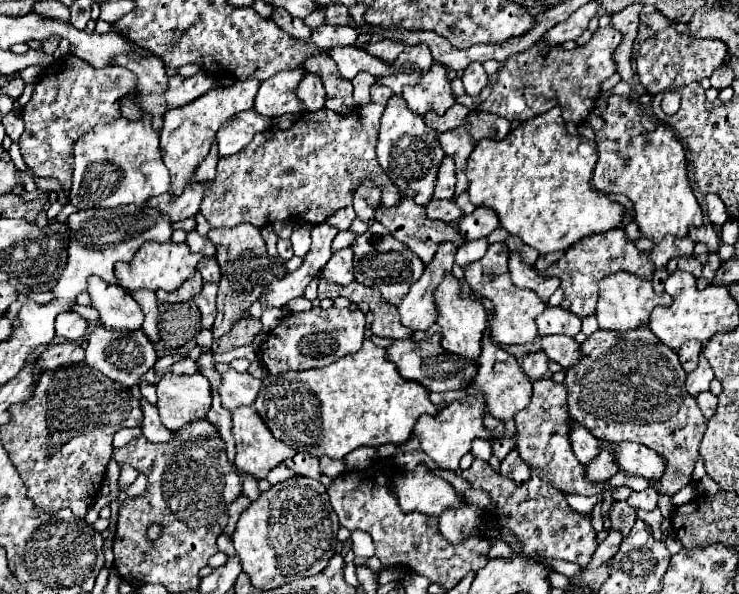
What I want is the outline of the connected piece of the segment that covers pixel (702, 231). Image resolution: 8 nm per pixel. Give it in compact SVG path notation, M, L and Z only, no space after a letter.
M705 223L705 225L701 225L699 229L691 227L691 233L689 233L689 235L691 235L695 241L703 243L703 245L709 249L709 253L715 253L715 251L719 249L719 237L717 237L715 227L713 227L711 223Z

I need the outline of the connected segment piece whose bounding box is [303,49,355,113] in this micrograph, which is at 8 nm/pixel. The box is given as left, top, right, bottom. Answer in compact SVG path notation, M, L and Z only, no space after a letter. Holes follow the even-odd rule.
M319 49L313 55L309 55L309 59L303 61L303 67L307 71L315 71L323 77L325 91L327 91L325 107L333 109L335 113L347 113L355 105L351 99L351 81L343 79L339 75L335 63L331 59L325 59L325 57L329 57L329 51ZM319 57L323 57L323 59L319 59Z

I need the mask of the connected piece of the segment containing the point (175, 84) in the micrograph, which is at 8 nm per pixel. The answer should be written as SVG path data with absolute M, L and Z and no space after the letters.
M203 69L189 79L185 79L181 75L173 75L173 77L169 77L169 85L163 91L167 109L187 105L193 99L197 99L199 95L203 95L205 91L209 91L211 87L213 87L213 79L207 79L207 71L203 71Z

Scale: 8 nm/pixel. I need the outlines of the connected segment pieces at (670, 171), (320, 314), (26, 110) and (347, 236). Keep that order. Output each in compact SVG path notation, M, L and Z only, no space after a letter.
M611 95L603 119L605 129L597 133L599 161L591 177L595 189L627 195L633 203L641 237L653 243L659 243L665 235L685 237L691 225L699 227L703 223L703 213L687 179L683 145L673 131L631 97Z
M313 307L305 313L291 313L281 319L281 323L269 331L261 345L261 361L271 375L313 367L327 367L345 355L353 355L363 345L365 315L349 309L321 309Z
M63 55L51 63L41 81L35 85L35 91L29 103L21 111L25 121L25 131L19 139L21 155L25 165L37 177L57 179L69 195L71 191L71 173L73 173L73 143L91 131L103 121L119 117L119 99L131 95L135 89L135 75L123 67L103 67L93 69L83 59L75 55Z
M339 231L339 233L335 235L333 243L331 243L331 247L333 247L333 253L335 253L335 251L341 251L341 249L345 249L345 247L351 243L351 239L355 239L355 233L353 233L353 231Z

